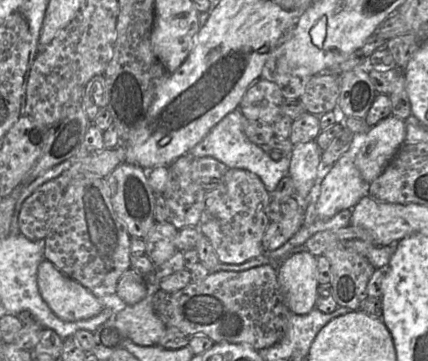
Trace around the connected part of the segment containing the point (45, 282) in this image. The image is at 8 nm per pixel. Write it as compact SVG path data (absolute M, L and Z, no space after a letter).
M46 259L38 266L37 283L43 300L65 321L92 318L105 307L87 288L63 274Z

